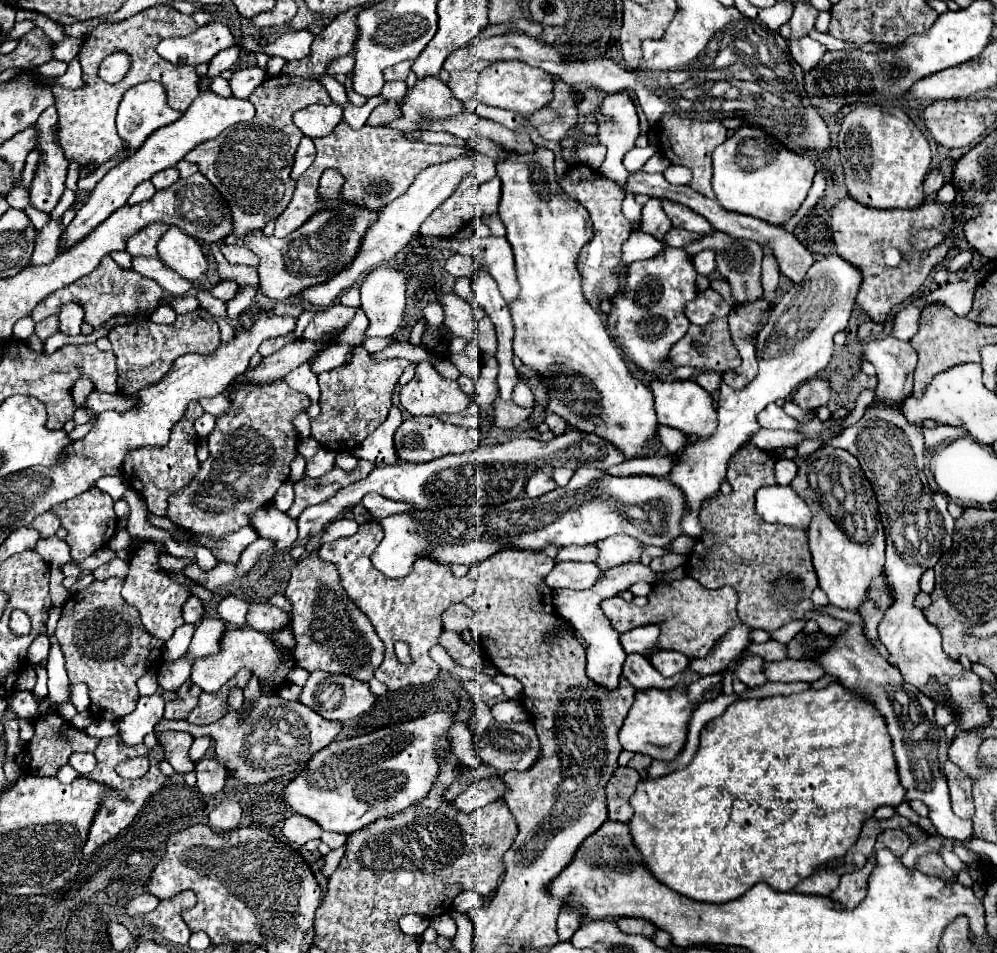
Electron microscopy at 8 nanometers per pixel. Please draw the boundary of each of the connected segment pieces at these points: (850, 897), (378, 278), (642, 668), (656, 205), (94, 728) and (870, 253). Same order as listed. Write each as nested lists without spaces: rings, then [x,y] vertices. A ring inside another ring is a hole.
[[[871,856],[861,870],[843,874],[839,886],[829,894],[831,902],[833,904],[839,902],[845,908],[855,908],[867,894],[867,878],[869,878],[873,868],[875,868],[875,856]]]
[[[377,266],[361,284],[361,308],[369,318],[369,326],[365,330],[365,338],[391,337],[395,332],[403,330],[405,320],[405,290],[407,290],[407,278],[403,272],[389,268],[389,266]]]
[[[627,654],[621,676],[627,678],[637,690],[647,690],[647,688],[669,690],[669,688],[677,686],[679,682],[681,684],[691,684],[691,682],[699,680],[697,674],[689,674],[689,672],[681,672],[673,678],[665,678],[651,666],[651,662],[645,656],[639,656],[639,654]]]
[[[651,198],[643,210],[641,210],[641,232],[647,232],[647,234],[653,234],[655,238],[663,238],[665,232],[669,232],[673,226],[671,226],[671,220],[667,218],[667,214],[663,212],[661,208],[661,202]]]
[[[93,720],[85,732],[89,736],[95,736],[95,738],[105,738],[105,736],[115,736],[117,734],[117,726],[115,722],[107,722],[107,720]]]
[[[851,198],[841,200],[831,212],[831,228],[833,240],[837,244],[839,256],[849,264],[855,264],[863,274],[861,288],[857,292],[857,304],[861,310],[871,318],[871,322],[885,324],[893,306],[905,302],[913,296],[929,276],[929,272],[941,264],[947,252],[953,246],[955,226],[945,230],[943,222],[947,216],[953,216],[955,224],[961,220],[963,224],[975,218],[981,210],[979,208],[963,208],[959,206],[945,206],[937,200],[925,202],[921,208],[915,210],[877,210],[865,208]],[[897,248],[901,252],[901,264],[887,266],[885,264],[885,250]]]

